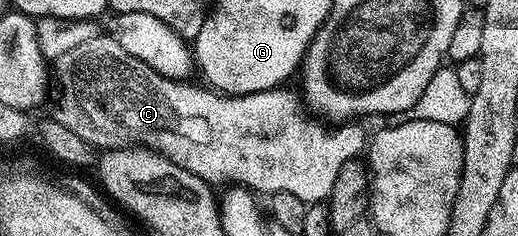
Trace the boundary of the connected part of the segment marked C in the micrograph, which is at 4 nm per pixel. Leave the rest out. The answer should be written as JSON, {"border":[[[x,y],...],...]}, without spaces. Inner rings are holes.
{"border":[[[111,34],[90,38],[90,42],[62,54],[62,58],[55,61],[54,76],[60,79],[60,88],[64,91],[60,96],[58,119],[93,149],[151,148],[213,186],[239,186],[253,194],[285,192],[302,198],[307,205],[319,204],[331,196],[338,170],[342,170],[346,162],[357,159],[366,148],[366,136],[364,140],[359,123],[344,122],[333,127],[336,128],[333,132],[326,132],[315,124],[315,119],[307,120],[296,109],[287,87],[229,96],[207,87],[198,88],[193,82],[171,80],[134,58],[134,54],[122,50]]]}

